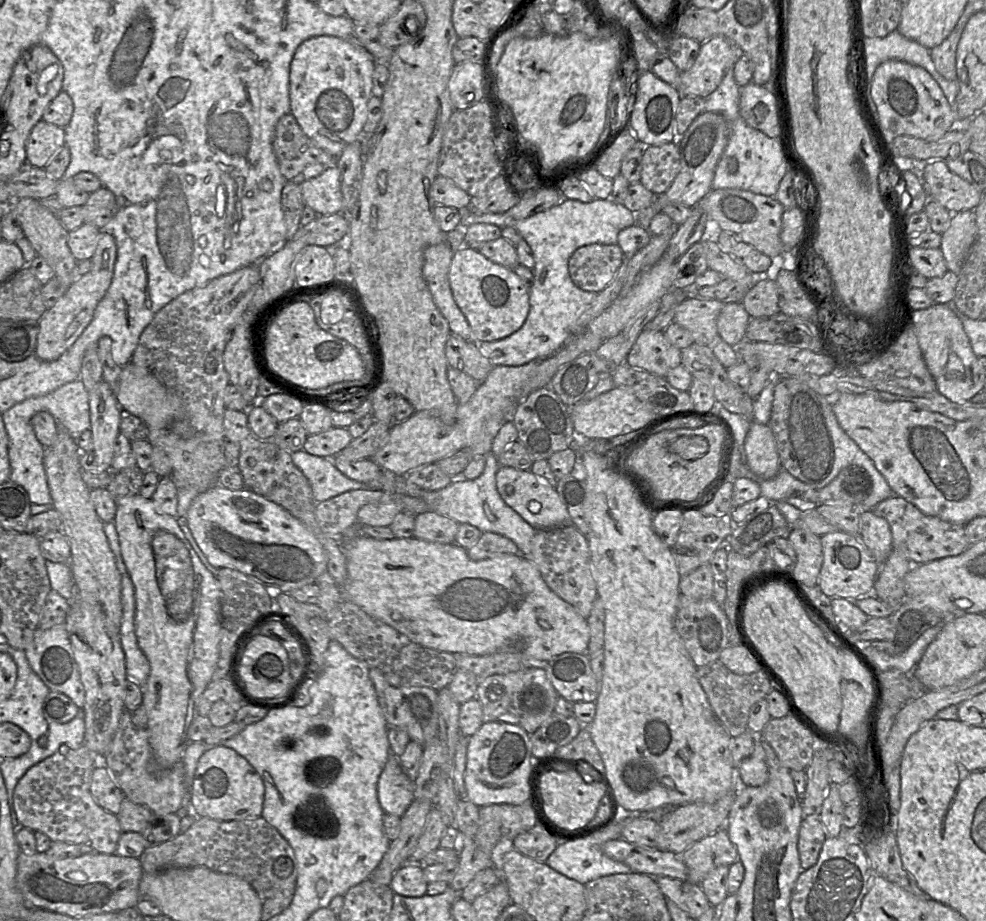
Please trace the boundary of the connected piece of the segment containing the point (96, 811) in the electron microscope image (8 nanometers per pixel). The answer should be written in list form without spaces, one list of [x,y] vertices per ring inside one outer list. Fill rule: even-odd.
[[[86,746],[78,749],[59,749],[52,756],[32,766],[17,783],[14,794],[14,809],[20,827],[46,834],[52,842],[87,844],[94,852],[115,854],[123,833],[118,817],[103,809],[90,791],[92,774],[98,764],[103,764],[103,756],[97,756]]]

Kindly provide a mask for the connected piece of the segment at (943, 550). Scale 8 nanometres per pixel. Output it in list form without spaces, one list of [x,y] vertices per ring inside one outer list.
[[[893,496],[883,500],[873,508],[873,512],[877,516],[884,518],[889,524],[893,550],[903,554],[912,565],[957,556],[970,546],[965,535],[964,525],[928,516],[900,496]]]

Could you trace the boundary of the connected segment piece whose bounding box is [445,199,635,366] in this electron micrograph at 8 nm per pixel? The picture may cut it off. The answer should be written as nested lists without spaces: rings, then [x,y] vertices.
[[[564,199],[558,205],[522,220],[514,219],[508,213],[459,211],[460,225],[445,235],[445,241],[453,251],[465,244],[465,229],[468,226],[490,223],[499,228],[515,228],[530,246],[534,258],[533,282],[529,288],[530,310],[522,327],[506,338],[477,343],[481,354],[494,366],[521,366],[534,359],[546,359],[559,351],[575,333],[579,333],[576,332],[576,322],[598,293],[584,291],[573,283],[568,269],[570,257],[585,245],[617,244],[619,232],[635,224],[635,213],[609,199],[593,199],[588,203]]]

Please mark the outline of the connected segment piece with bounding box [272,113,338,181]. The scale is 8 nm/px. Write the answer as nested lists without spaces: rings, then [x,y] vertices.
[[[291,113],[279,119],[272,146],[286,181],[299,180],[302,171],[315,163],[325,167],[337,167],[338,157],[315,145],[302,131]]]

